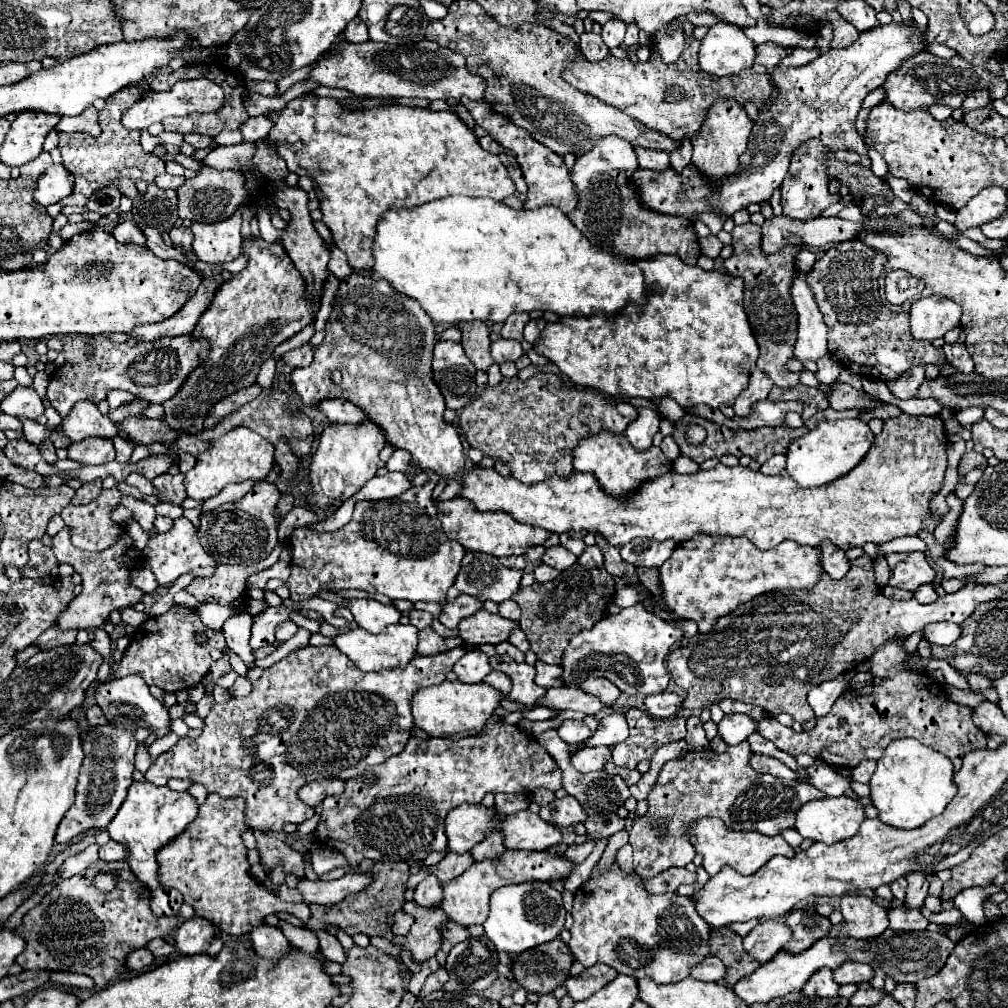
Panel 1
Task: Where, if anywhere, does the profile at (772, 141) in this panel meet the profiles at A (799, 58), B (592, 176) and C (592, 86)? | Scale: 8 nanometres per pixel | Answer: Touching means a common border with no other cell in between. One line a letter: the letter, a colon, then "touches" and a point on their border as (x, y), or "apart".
A: touches (800, 65)
B: touches (648, 208)
C: touches (772, 90)

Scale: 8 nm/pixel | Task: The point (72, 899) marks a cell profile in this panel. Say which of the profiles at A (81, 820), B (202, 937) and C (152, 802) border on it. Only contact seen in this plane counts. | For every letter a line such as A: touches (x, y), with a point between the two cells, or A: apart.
A: apart
B: touches (175, 927)
C: touches (142, 884)

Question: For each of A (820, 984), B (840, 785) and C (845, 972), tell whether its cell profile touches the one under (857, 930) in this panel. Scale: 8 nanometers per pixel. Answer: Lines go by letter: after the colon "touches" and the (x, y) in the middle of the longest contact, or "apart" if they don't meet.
A: apart
B: apart
C: apart

